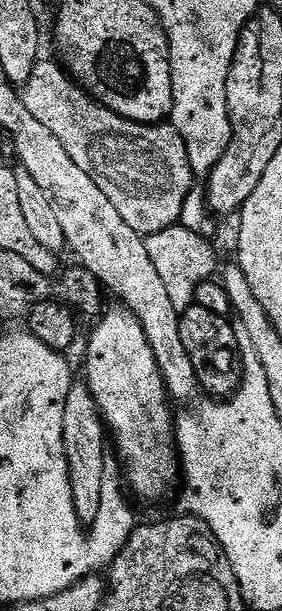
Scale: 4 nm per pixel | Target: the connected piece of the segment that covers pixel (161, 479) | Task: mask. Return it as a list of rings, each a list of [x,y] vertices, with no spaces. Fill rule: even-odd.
[[[125,306],[107,307],[103,311],[90,341],[86,344],[86,376],[85,383],[90,385],[96,398],[96,406],[112,437],[112,444],[118,447],[118,456],[122,459],[122,468],[126,471],[124,484],[131,493],[135,492],[142,500],[162,500],[175,488],[180,480],[180,457],[176,447],[176,420],[170,416],[170,408],[166,405],[168,393],[166,383],[158,373],[156,358],[152,354],[152,346],[148,346],[148,338],[144,338],[144,330],[130,309]]]

